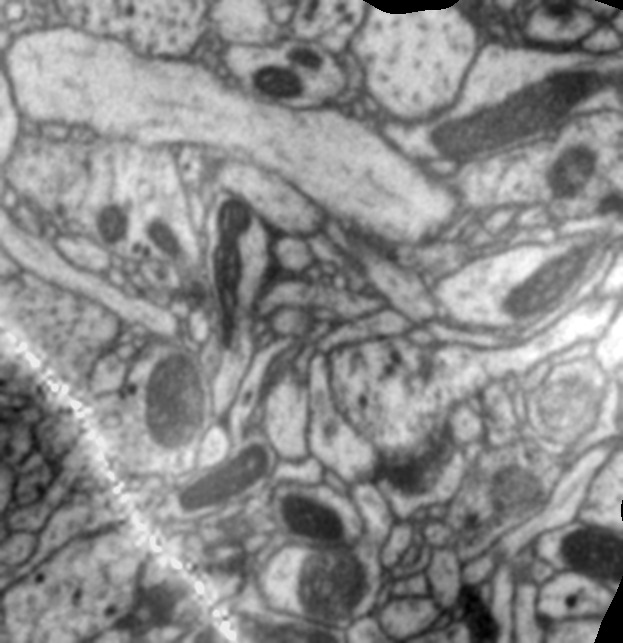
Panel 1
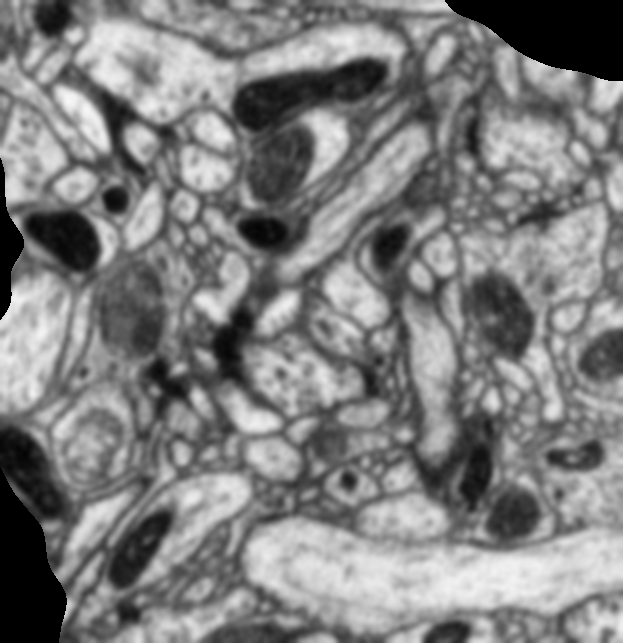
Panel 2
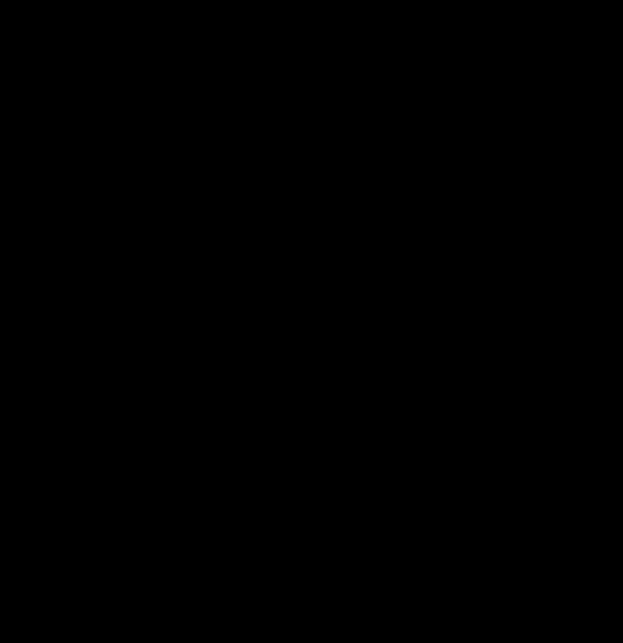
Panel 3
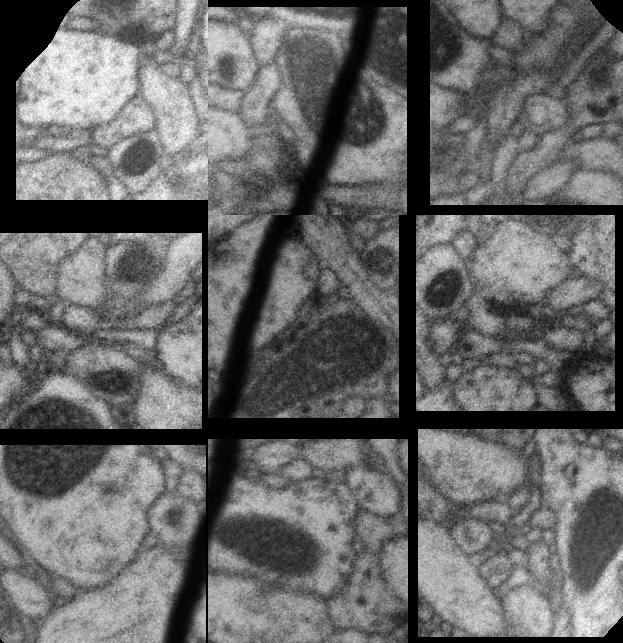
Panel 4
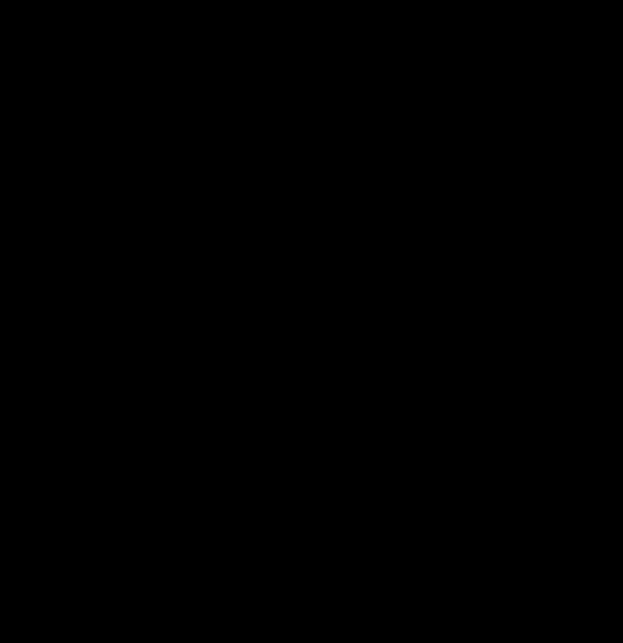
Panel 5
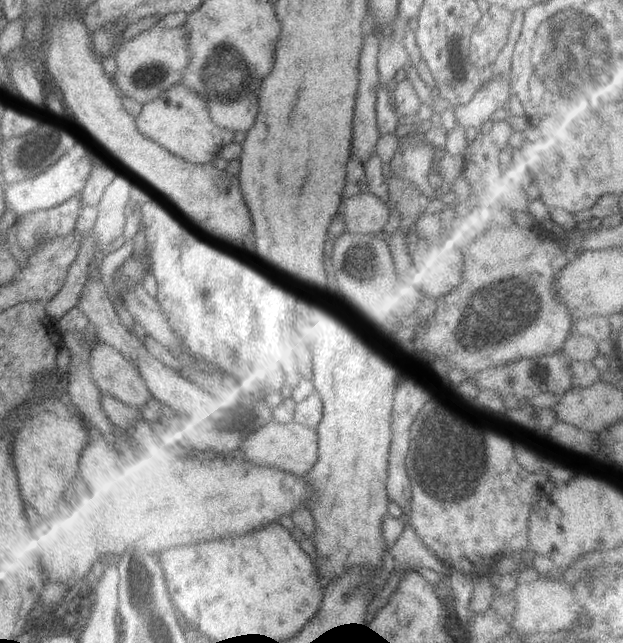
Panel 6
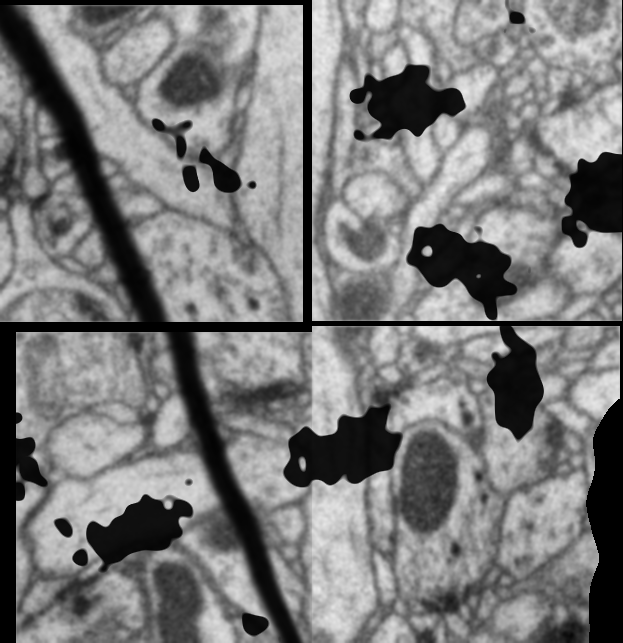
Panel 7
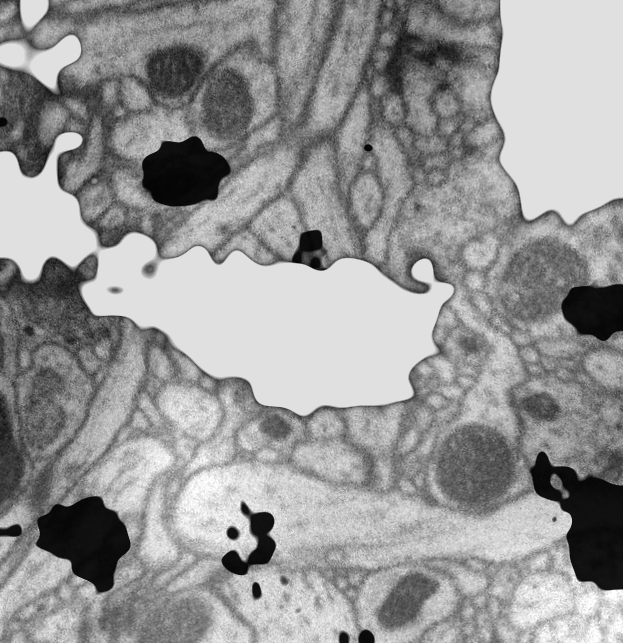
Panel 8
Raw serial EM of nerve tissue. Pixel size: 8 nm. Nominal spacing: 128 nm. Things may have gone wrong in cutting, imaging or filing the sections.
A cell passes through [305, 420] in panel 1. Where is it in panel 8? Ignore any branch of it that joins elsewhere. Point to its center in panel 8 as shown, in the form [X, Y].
[280, 228]

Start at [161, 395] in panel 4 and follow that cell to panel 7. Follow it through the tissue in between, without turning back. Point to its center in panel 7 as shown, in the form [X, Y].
[266, 474]

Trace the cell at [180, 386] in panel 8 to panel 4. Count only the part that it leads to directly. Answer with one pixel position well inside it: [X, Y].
[81, 282]

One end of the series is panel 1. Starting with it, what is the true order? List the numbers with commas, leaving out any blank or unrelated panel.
1, 2, 8, 6, 7, 4

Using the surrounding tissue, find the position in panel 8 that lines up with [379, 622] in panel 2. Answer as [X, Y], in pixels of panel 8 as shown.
[354, 562]

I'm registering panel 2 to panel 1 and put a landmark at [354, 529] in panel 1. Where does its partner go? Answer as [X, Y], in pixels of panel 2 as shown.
[254, 241]

